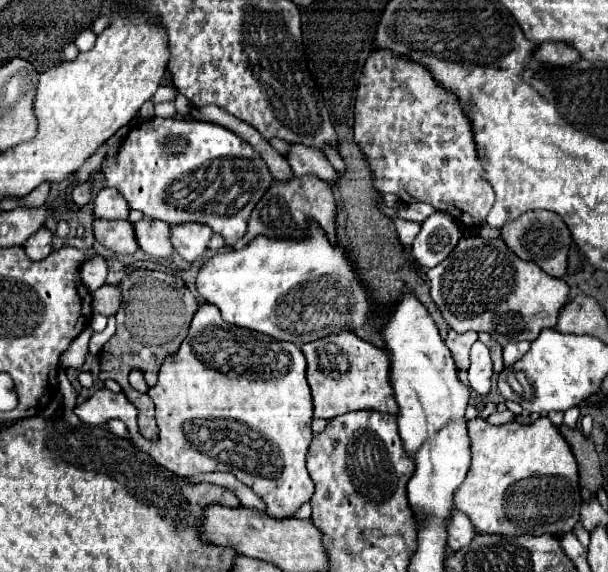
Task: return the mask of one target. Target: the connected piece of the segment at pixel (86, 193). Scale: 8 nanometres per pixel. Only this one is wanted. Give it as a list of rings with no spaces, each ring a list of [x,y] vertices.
[[[92,181],[74,187],[74,203],[76,203],[78,207],[90,203],[90,199],[92,199]]]

